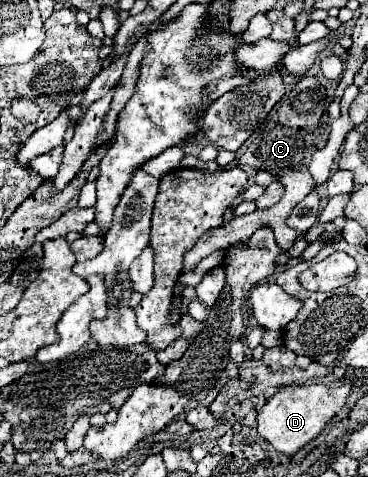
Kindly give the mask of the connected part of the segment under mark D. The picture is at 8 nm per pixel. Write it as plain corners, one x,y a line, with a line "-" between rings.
350,382
340,386
324,386
324,384
302,384
302,386
280,386
274,396
266,400
262,410
258,412
258,428
262,428
262,438
266,438
278,452
292,456
312,438
316,438
324,424
334,418
340,408
346,404
350,394

